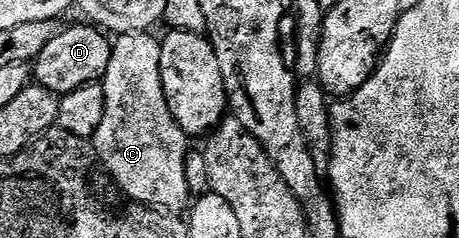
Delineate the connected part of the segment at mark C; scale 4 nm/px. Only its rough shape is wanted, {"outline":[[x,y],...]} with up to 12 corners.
{"outline":[[161,39],[112,42],[99,165],[161,212],[190,202]]}

